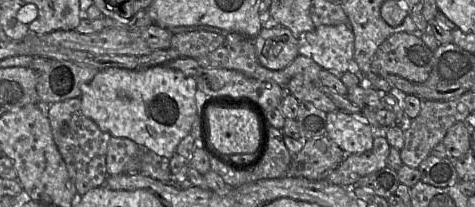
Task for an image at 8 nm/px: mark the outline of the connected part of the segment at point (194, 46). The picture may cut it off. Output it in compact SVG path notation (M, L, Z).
M194 31L174 34L171 38L171 49L176 50L180 57L200 58L216 49L225 38L215 32Z

